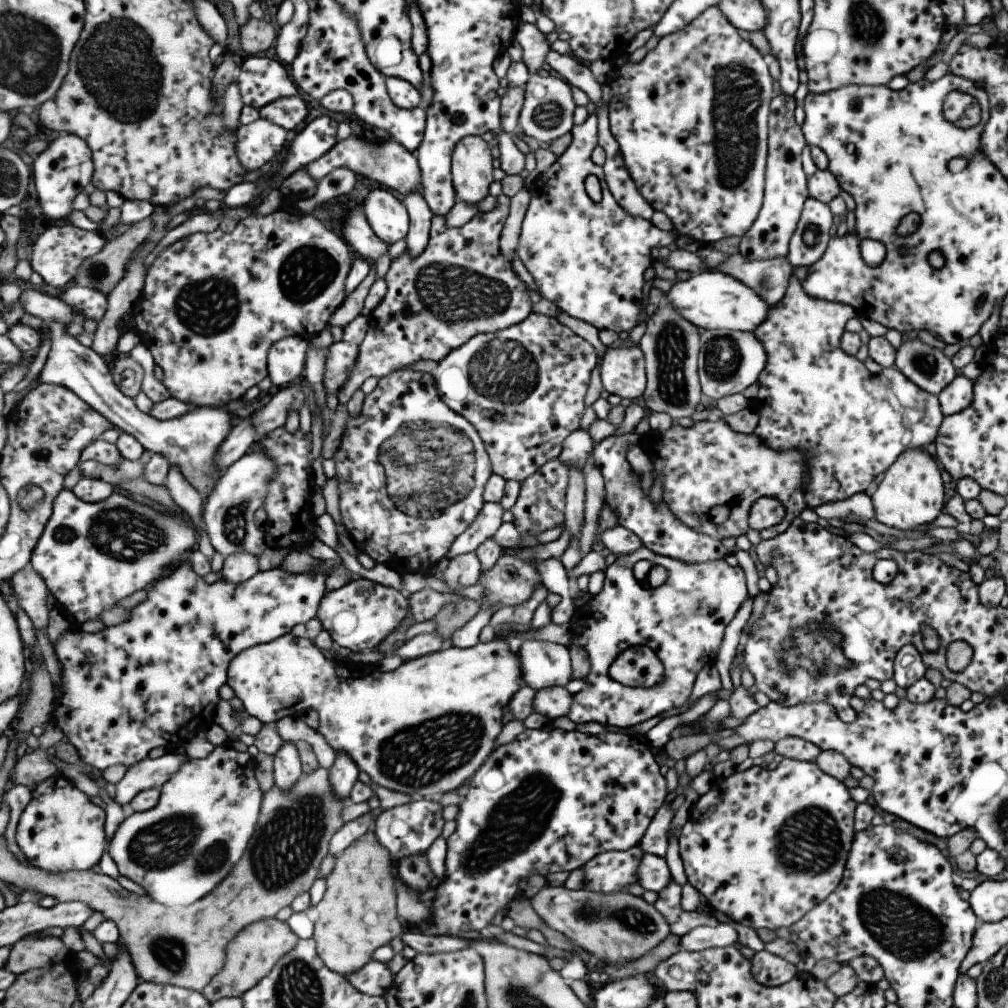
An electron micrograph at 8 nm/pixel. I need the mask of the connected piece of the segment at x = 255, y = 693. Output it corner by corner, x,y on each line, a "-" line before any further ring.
289,633
270,643
253,646
238,654
234,661
230,664
228,670
228,683
235,689
238,697
243,701
246,712
249,715
255,716
263,724
269,724
281,720
283,717
291,717
293,719
302,717
303,713
313,708
319,714
319,728
317,732
323,737
326,744
333,749
336,754
345,754
349,758
353,758
355,764
359,766
362,772
375,784
390,788
394,791
403,792
411,796
417,794
424,798
433,799
434,797
456,790
469,776
471,776
486,759
486,756
495,748
495,738
499,734
502,725
503,708
507,707
507,702
521,684
521,668
517,662
517,655
514,651
515,645
507,638
494,636
489,642
481,643
477,641
475,646
471,648
449,647
443,650
438,650
434,653
414,658
402,662
401,665
390,672
381,672
372,663
356,663
353,661
345,661
341,664
331,662
313,640
309,638
297,638
295,634

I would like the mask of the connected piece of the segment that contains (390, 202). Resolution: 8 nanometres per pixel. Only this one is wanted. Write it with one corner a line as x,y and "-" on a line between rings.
385,187
371,191
363,201
363,212
377,236
388,245
405,238
409,220
403,203

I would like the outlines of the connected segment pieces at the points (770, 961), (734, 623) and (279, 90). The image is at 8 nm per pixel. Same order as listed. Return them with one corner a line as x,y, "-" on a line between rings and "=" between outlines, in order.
765,949
753,954
750,959
751,976
755,982
767,987
776,987
796,975
795,965
779,956
769,954
=
747,596
735,612
731,622
725,627
718,651
716,652
714,665
719,674
721,689
732,690
729,679
729,669
733,664
733,658
737,656
737,646
741,642
742,630
751,616
753,598
=
261,55
247,56
236,81
243,105
260,110
275,100
299,96
301,92
290,74
289,68
278,60

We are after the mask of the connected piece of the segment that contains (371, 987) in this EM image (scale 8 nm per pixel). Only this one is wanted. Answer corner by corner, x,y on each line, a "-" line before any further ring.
371,961
367,966
363,966
363,970
359,969
345,978
363,994
383,997
393,986
396,975
387,963

